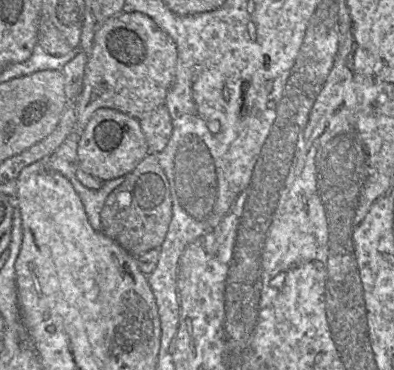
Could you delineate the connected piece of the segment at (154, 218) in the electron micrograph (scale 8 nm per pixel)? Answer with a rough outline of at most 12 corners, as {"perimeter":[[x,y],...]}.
{"perimeter":[[147,155],[107,197],[102,233],[132,256],[159,249],[172,216]]}

